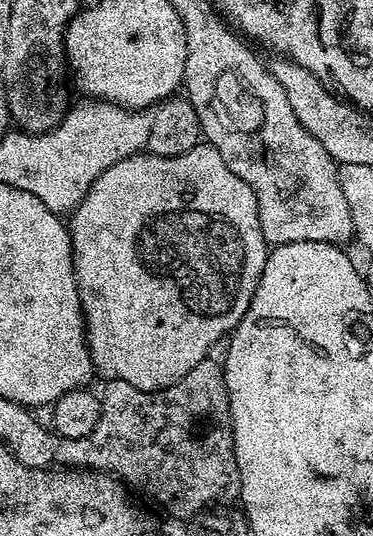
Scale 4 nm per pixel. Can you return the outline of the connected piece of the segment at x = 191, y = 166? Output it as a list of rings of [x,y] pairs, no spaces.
[[[200,145],[175,157],[161,157],[150,153],[138,153],[117,161],[101,173],[84,194],[78,208],[69,215],[71,244],[75,254],[75,276],[79,286],[79,296],[83,306],[83,321],[87,324],[87,343],[91,347],[91,363],[96,372],[104,375],[104,380],[120,379],[137,385],[137,389],[160,391],[185,377],[202,359],[208,358],[219,342],[230,336],[236,325],[245,317],[253,301],[253,293],[265,269],[269,244],[261,233],[261,221],[257,209],[257,197],[225,160],[221,153],[210,145]]]

